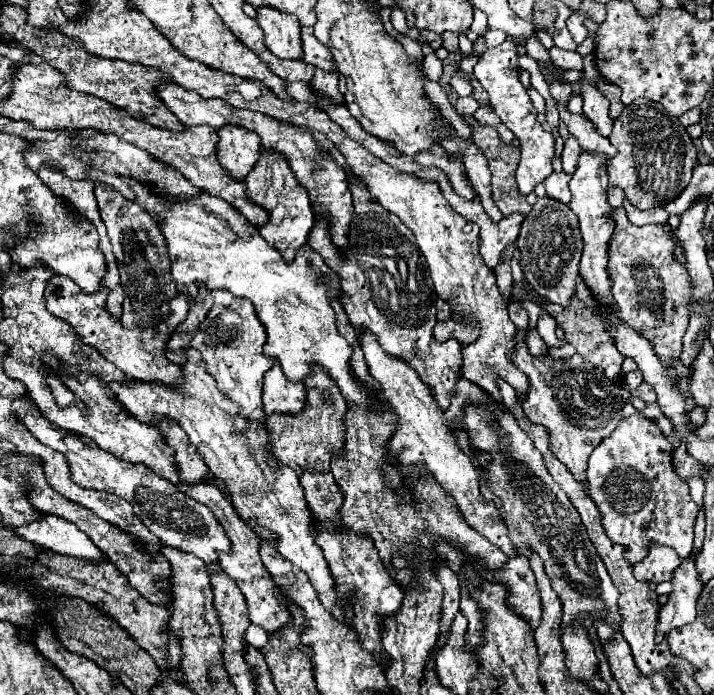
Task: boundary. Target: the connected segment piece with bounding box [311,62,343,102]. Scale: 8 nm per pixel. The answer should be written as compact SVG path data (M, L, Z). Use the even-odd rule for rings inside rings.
M335 62L333 70L315 70L315 78L311 80L315 84L315 90L321 90L325 96L329 96L333 102L343 102L343 96L337 92L337 72L335 72Z

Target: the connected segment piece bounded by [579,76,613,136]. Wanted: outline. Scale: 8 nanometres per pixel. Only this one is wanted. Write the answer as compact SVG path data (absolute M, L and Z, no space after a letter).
M585 76L579 78L579 88L581 88L581 98L583 98L583 114L597 126L599 134L609 136L611 128L613 128L613 120L609 118L607 98Z

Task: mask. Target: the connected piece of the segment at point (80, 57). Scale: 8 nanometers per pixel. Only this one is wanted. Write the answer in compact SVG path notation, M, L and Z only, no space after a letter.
M75 48L71 54L71 64L63 66L61 72L65 74L65 86L79 90L83 94L97 96L121 110L127 110L131 116L141 118L149 124L169 128L169 130L183 130L183 124L167 110L167 106L155 96L155 86L161 82L169 82L167 74L161 74L155 68L147 68L141 64L131 64L125 60L111 60L111 58L99 58L97 54L87 52L85 48Z

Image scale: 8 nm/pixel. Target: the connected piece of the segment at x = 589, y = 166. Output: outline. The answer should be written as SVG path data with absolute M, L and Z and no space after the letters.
M581 150L579 154L579 166L575 174L571 176L569 188L571 188L571 210L579 218L579 230L583 234L583 256L579 262L579 274L589 286L589 290L597 296L597 302L609 308L617 308L611 296L611 284L607 278L607 244L613 236L613 222L607 220L607 212L611 210L605 192L609 186L609 174L607 174L607 158L603 154L587 154L587 150Z

